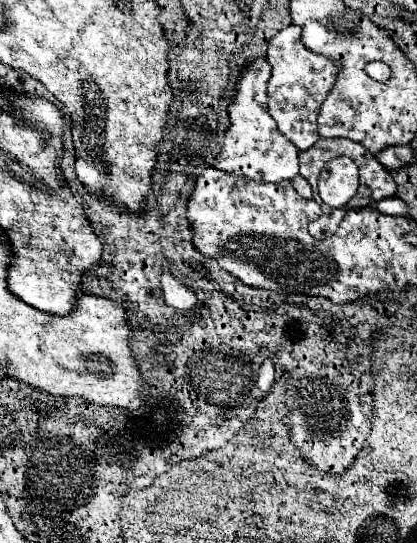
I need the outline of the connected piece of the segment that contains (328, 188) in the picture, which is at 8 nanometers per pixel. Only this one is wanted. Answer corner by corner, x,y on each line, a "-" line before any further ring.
335,157
319,175
319,195
329,207
343,207
359,187
357,165
349,157

